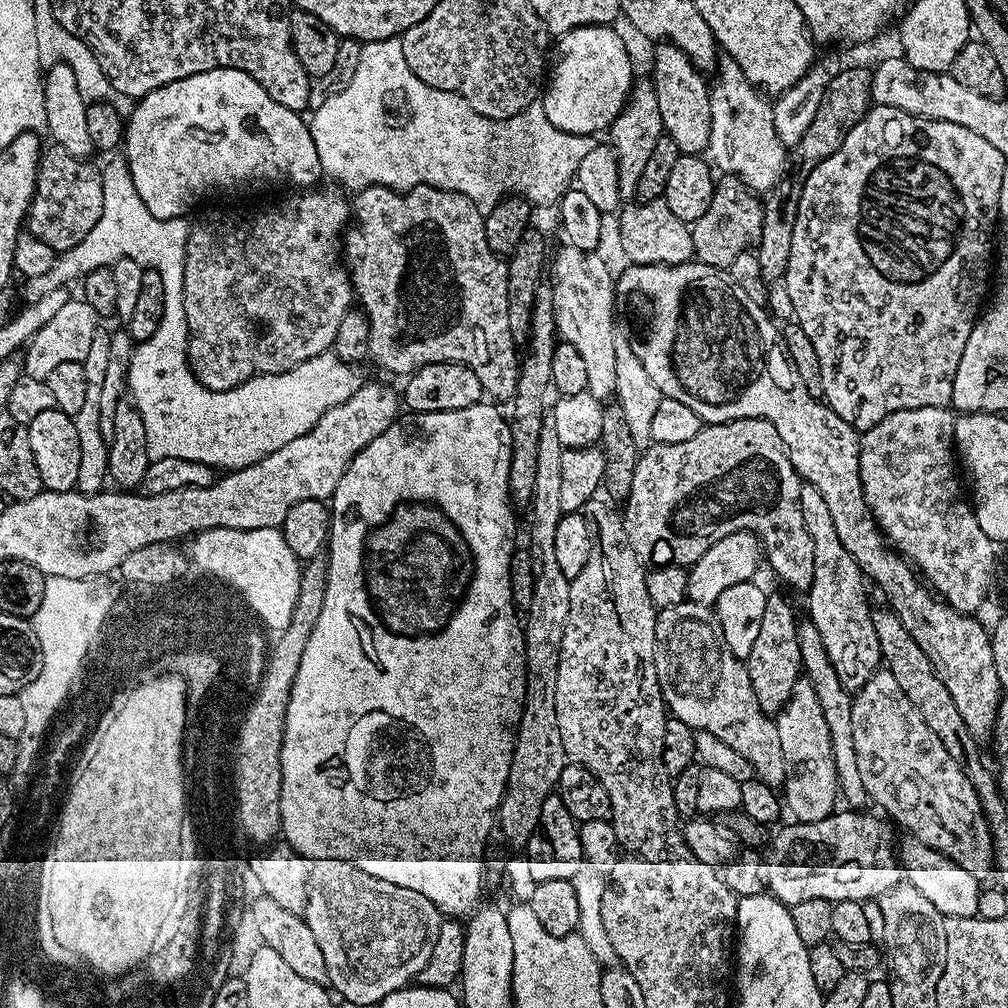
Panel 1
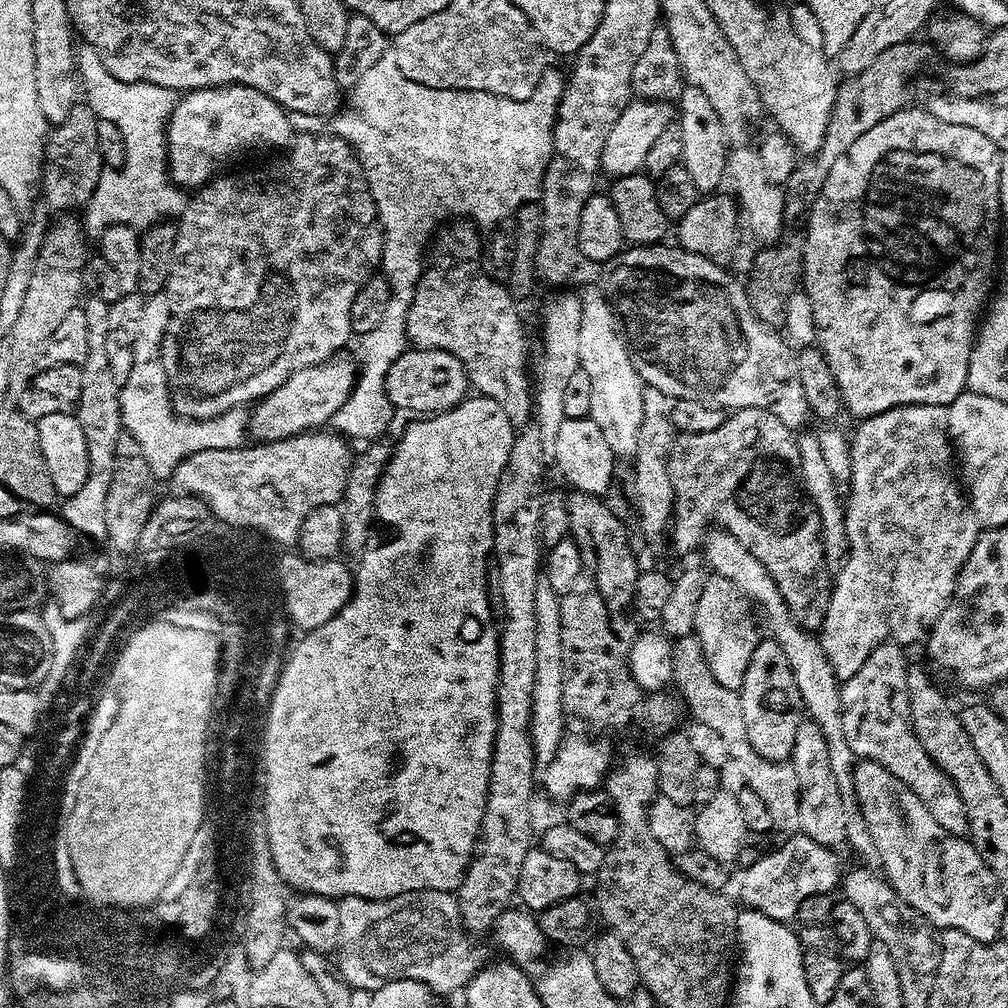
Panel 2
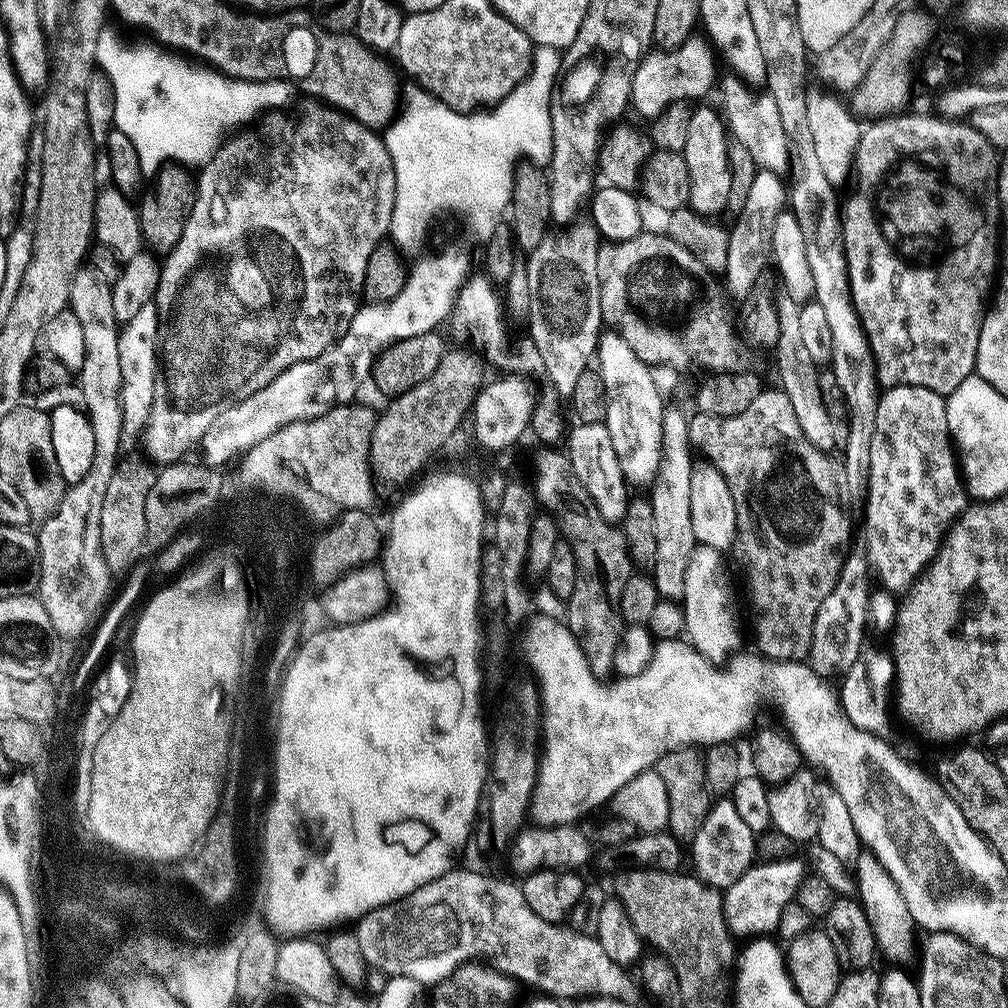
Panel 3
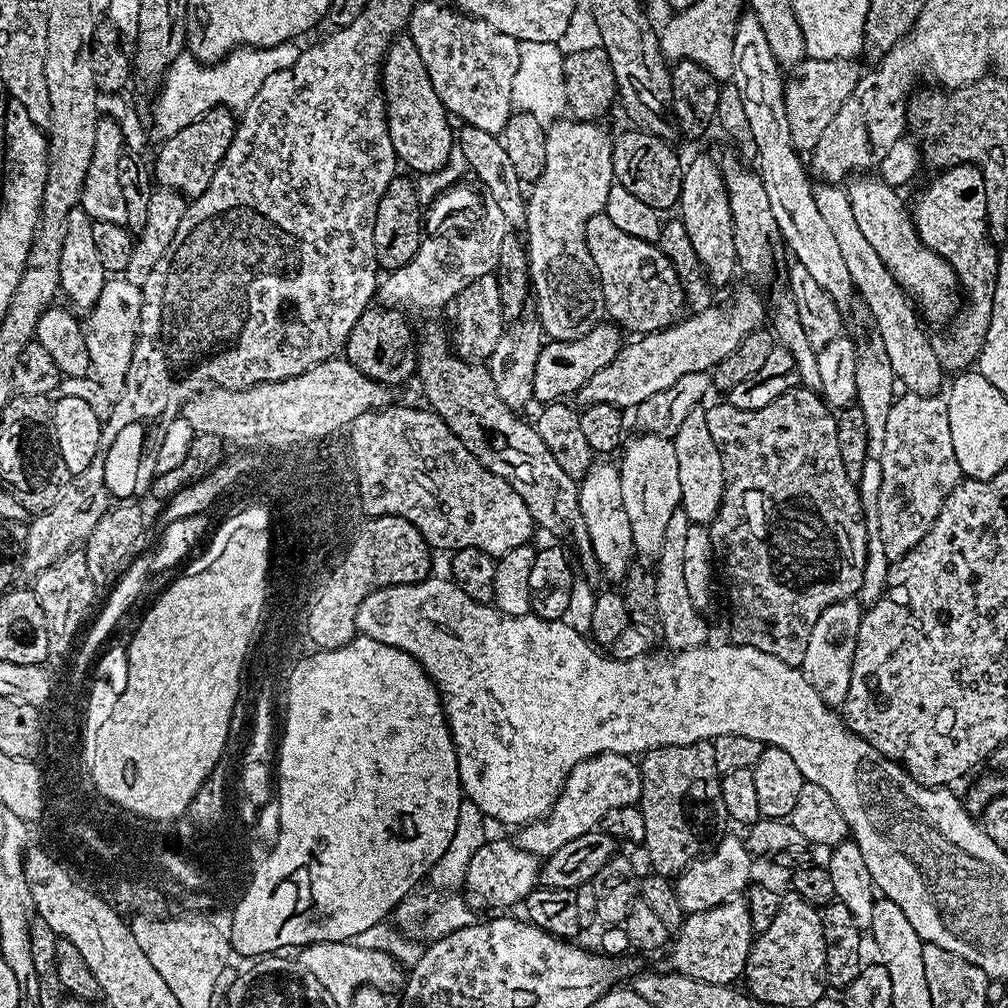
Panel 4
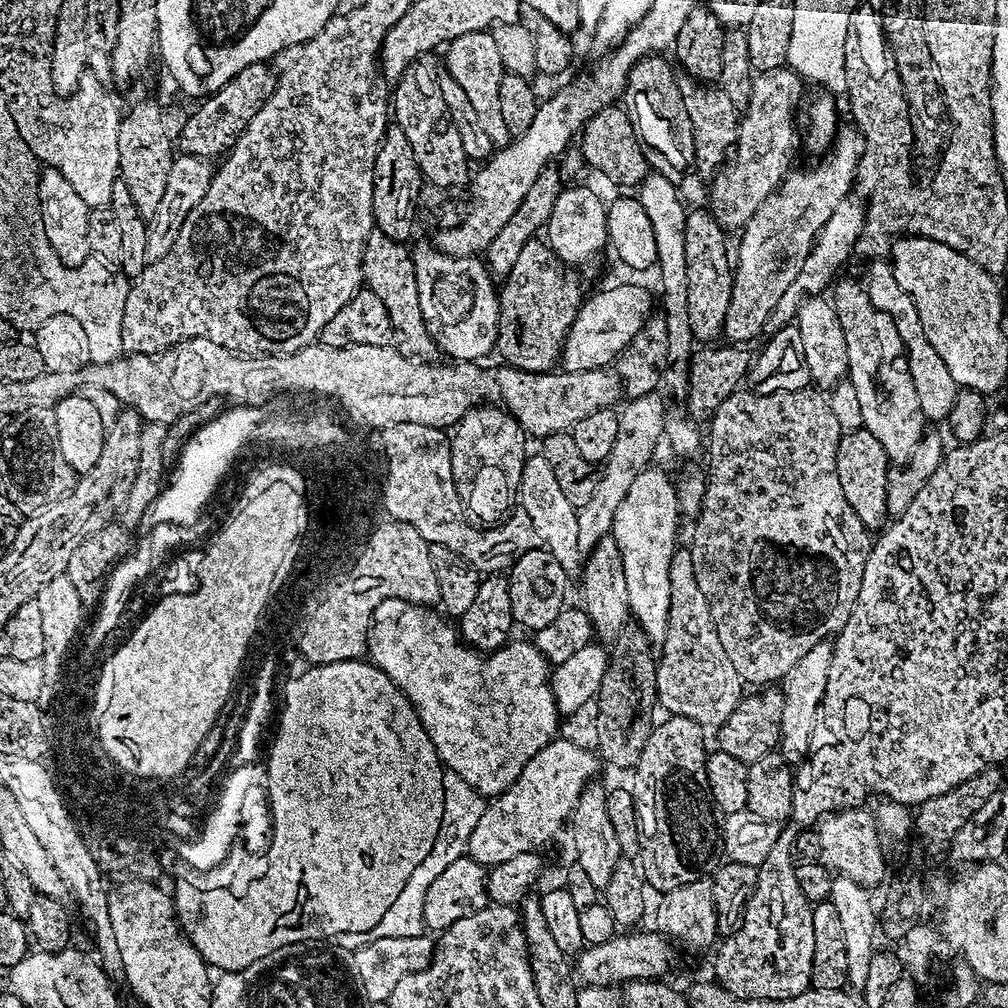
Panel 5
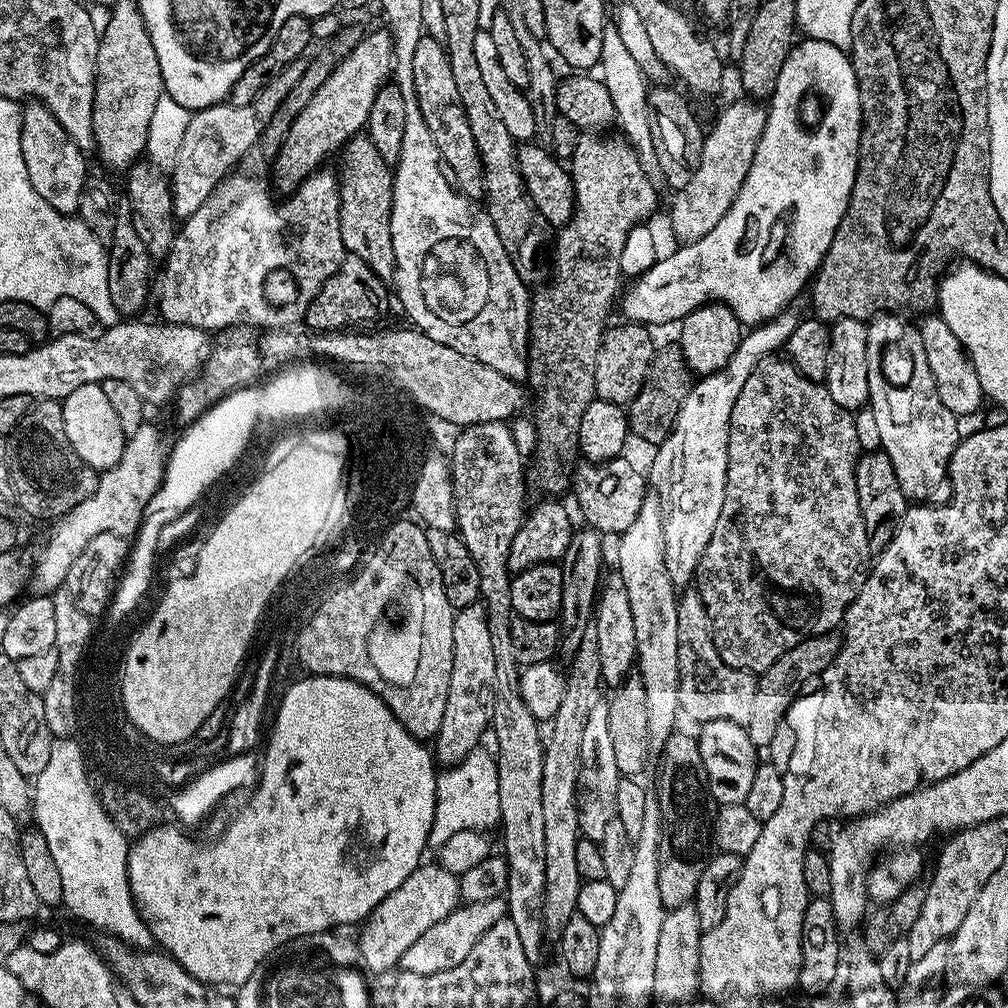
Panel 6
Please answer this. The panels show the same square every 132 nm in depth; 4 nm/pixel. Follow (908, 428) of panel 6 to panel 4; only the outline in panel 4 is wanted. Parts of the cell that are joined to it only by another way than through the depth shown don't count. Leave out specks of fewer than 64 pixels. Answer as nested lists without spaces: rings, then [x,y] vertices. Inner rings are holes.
[[[773,90],[767,101],[759,105],[758,111],[758,116],[754,114],[750,118],[750,127],[758,147],[756,172],[769,195],[776,228],[780,231],[785,247],[789,247],[796,256],[795,261],[804,265],[813,275],[814,282],[830,294],[830,298],[842,312],[846,312],[856,298],[852,276],[845,265],[833,231],[818,209],[813,194],[814,184],[808,178],[809,171],[806,166],[804,168],[801,155],[792,145],[783,91]]]

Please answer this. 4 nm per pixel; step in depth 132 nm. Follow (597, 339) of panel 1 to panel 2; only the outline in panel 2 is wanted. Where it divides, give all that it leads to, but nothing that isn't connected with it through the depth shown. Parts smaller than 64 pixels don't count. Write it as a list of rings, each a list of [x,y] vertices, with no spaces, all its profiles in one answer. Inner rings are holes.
[[[599,287],[583,293],[581,299],[581,329],[578,358],[580,368],[590,377],[590,418],[602,430],[613,457],[635,457],[638,434],[644,417],[645,385],[634,370],[630,354],[618,331],[612,307]]]

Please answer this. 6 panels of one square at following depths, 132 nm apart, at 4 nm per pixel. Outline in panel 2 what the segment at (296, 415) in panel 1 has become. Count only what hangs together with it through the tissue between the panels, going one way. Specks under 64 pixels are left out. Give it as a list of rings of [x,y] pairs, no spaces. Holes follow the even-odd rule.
[[[389,314],[385,316],[384,323],[381,324],[380,327],[375,328],[372,332],[367,333],[367,335],[363,337],[363,340],[364,345],[360,348],[360,356],[364,359],[364,365],[360,368],[360,376],[358,372],[358,375],[354,380],[352,392],[348,396],[348,400],[345,401],[344,405],[340,407],[334,415],[332,415],[331,423],[333,425],[337,424],[335,427],[339,429],[345,437],[353,438],[352,436],[357,436],[358,439],[364,440],[360,442],[376,442],[383,437],[380,435],[387,430],[388,423],[391,422],[392,415],[394,415],[394,409],[390,401],[388,401],[388,395],[384,389],[384,378],[394,362],[394,358],[398,358],[406,351],[404,321],[399,315]],[[144,348],[144,352],[152,352],[152,360],[140,356],[140,368],[136,368],[136,376],[130,376],[132,384],[124,384],[119,389],[120,423],[123,431],[132,435],[142,455],[152,458],[156,452],[158,459],[175,462],[198,450],[239,448],[245,443],[246,416],[243,416],[243,411],[223,412],[209,420],[178,418],[172,411],[168,381],[160,368],[160,348]]]

